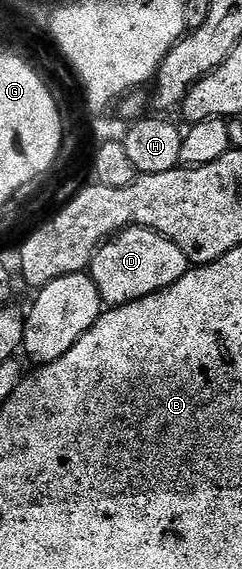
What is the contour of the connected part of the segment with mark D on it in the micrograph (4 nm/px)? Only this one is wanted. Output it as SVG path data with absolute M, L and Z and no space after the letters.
M130 227L98 249L87 272L93 278L95 287L99 287L102 302L116 307L171 287L171 283L178 281L190 267L183 251L179 251L175 243L150 229Z

